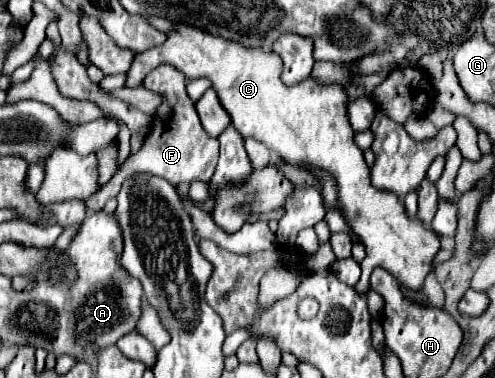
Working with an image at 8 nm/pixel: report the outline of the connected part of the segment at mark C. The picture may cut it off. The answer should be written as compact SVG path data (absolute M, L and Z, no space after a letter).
M173 21L173 29L165 35L167 39L163 45L135 55L126 87L142 84L149 71L161 63L177 67L187 79L209 79L223 107L229 111L235 129L243 137L255 137L289 165L325 169L335 179L337 203L351 231L367 251L367 257L361 261L361 277L355 290L361 295L367 293L371 271L375 267L385 267L403 287L419 291L425 275L431 271L433 255L439 251L439 235L433 229L425 229L417 217L407 215L403 201L395 193L371 185L363 151L353 143L353 127L347 117L349 97L345 89L339 83L319 83L313 77L303 83L285 85L281 81L283 63L273 51L245 47L189 23Z

